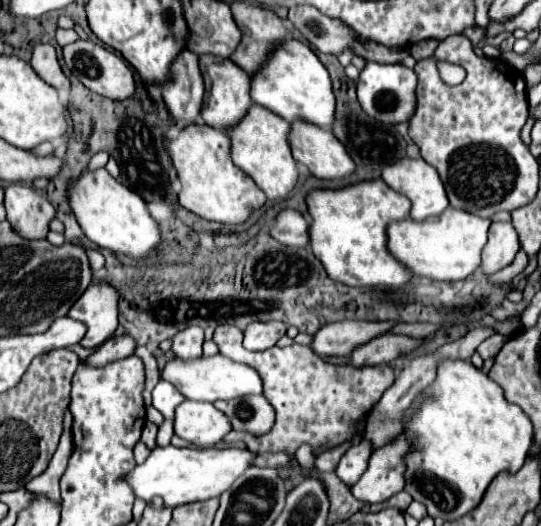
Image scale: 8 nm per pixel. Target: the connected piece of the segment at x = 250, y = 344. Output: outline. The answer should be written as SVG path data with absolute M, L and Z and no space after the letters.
M254 323L244 329L244 347L248 351L264 351L276 345L276 341L286 335L286 323Z

